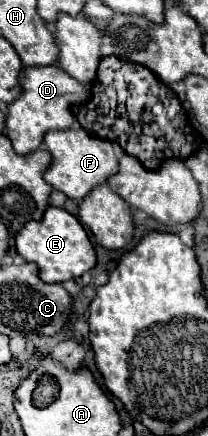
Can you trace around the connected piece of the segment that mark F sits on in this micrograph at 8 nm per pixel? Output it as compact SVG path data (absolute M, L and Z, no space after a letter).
M72 128L72 130L58 130L48 132L44 144L48 146L52 154L52 164L44 174L44 180L54 188L64 192L70 200L80 202L92 188L104 184L112 174L118 170L118 158L116 146L108 140L90 136L84 128Z

